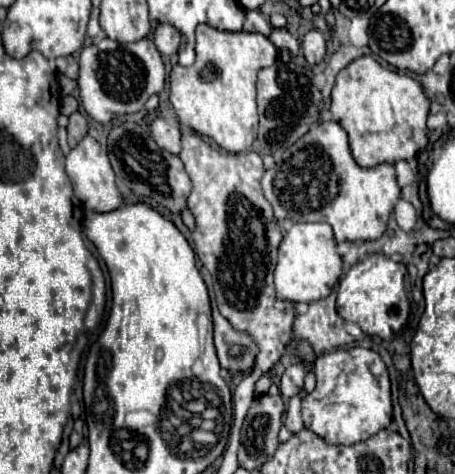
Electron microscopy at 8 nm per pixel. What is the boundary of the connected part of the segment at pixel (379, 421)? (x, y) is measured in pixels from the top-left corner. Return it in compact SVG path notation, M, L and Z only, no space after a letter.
M363 347L319 355L317 387L301 401L305 427L331 445L353 445L389 427L393 415L390 378L383 359Z

